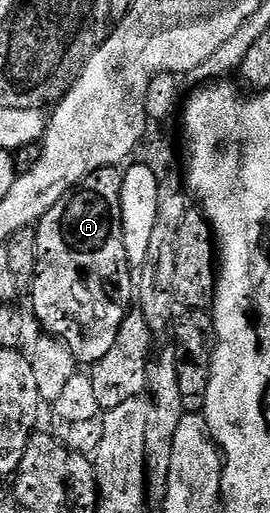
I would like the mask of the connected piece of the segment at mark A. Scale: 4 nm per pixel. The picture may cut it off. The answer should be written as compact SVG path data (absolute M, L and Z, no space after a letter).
M117 166L96 169L96 173L84 177L84 181L80 181L64 198L60 201L56 201L56 205L52 205L52 209L48 209L48 213L44 213L44 217L38 220L36 224L38 268L36 271L36 282L32 287L32 292L34 291L34 315L38 318L39 325L42 326L41 330L55 339L61 339L62 342L69 347L74 358L82 365L98 363L104 357L104 353L108 353L108 349L112 349L112 345L116 345L116 333L120 333L122 322L126 320L126 316L132 307L132 300L136 295L136 279L132 274L130 262L126 260L124 241L122 240L122 210L120 209L121 188L122 171L119 170Z

